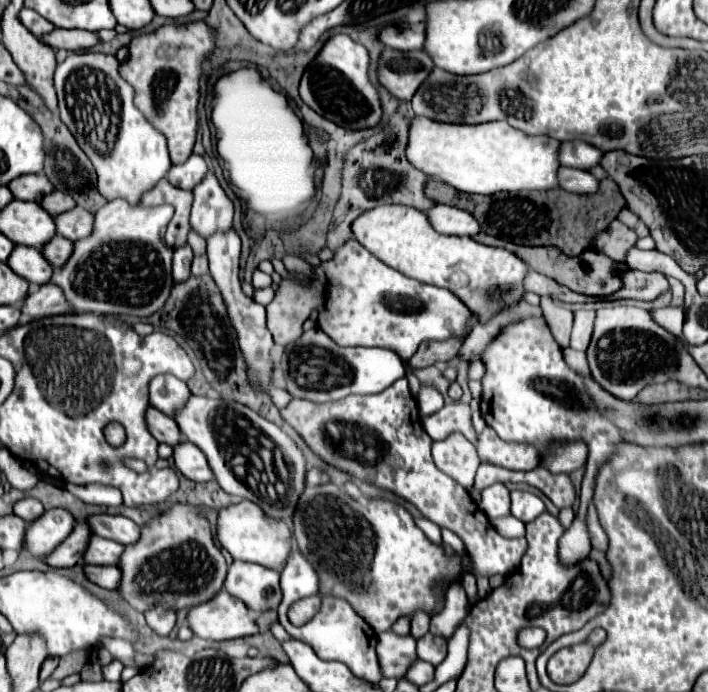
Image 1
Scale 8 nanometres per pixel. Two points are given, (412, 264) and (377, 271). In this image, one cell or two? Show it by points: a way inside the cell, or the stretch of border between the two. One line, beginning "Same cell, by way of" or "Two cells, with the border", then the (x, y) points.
Two cells, with the border (356, 238), (372, 255), (380, 258), (386, 265), (397, 269), (406, 277), (411, 277), (416, 279), (416, 281), (444, 289)

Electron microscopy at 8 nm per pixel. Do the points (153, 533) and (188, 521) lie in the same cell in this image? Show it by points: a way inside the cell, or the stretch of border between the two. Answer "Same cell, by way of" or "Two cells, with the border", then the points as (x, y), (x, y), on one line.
Same cell, by way of (165, 524)

